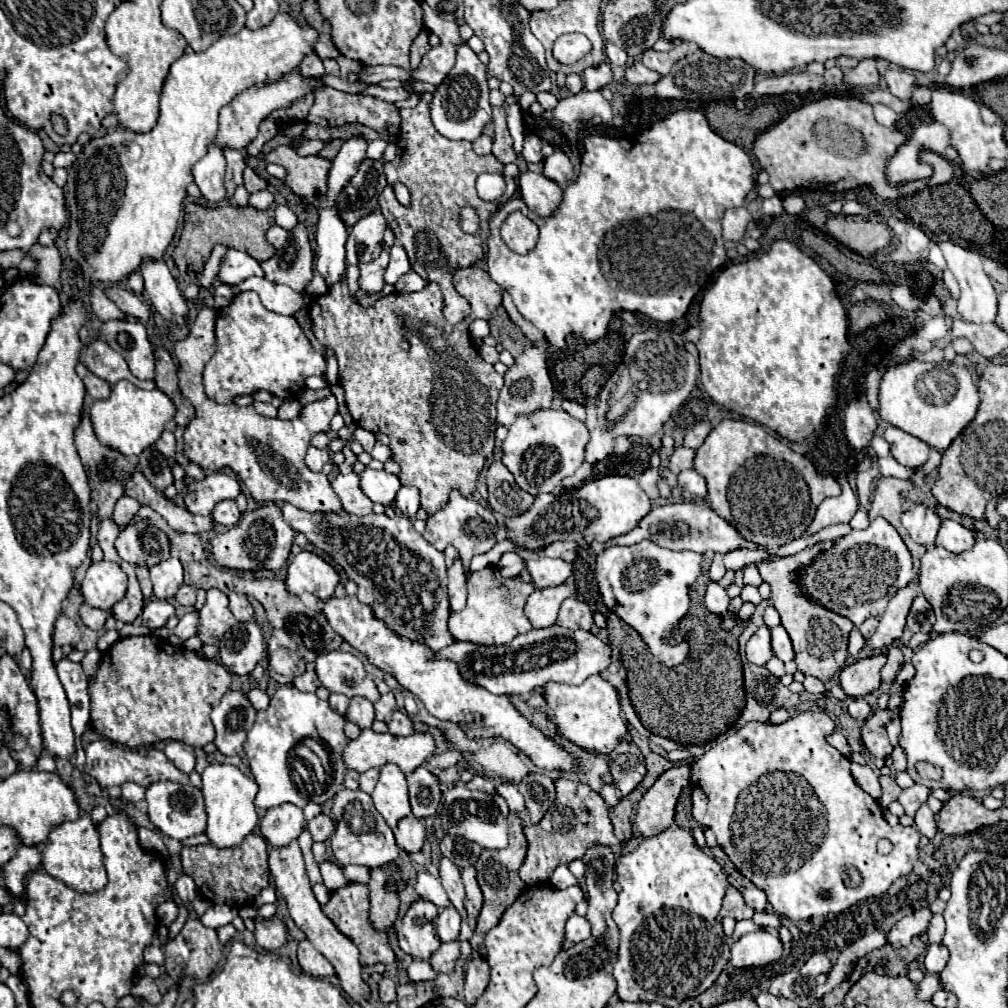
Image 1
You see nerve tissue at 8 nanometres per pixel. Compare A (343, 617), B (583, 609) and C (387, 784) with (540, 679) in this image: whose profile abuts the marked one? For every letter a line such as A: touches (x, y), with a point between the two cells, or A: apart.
A: touches (465, 678)
B: touches (573, 628)
C: apart

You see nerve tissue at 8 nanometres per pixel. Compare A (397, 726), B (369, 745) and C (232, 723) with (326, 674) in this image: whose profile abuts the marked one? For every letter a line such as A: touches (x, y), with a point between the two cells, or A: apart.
A: apart
B: apart
C: apart

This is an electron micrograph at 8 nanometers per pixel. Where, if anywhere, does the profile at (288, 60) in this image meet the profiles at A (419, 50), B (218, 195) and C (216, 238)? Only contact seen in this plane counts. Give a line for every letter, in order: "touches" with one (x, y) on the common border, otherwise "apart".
A: apart
B: touches (198, 161)
C: touches (182, 211)

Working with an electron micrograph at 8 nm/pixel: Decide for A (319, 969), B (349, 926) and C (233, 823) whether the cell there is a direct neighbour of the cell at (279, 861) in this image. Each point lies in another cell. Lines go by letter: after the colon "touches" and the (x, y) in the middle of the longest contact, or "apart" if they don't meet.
A: touches (322, 955)
B: touches (344, 936)
C: apart

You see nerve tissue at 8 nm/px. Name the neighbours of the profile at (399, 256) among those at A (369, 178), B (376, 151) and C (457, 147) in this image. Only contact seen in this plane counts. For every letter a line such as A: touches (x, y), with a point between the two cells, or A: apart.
A: apart
B: apart
C: touches (406, 254)

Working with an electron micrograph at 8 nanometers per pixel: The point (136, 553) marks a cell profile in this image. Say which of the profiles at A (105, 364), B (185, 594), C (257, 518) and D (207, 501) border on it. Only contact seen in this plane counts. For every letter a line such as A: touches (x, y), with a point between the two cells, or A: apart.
A: apart
B: apart
C: apart
D: apart

